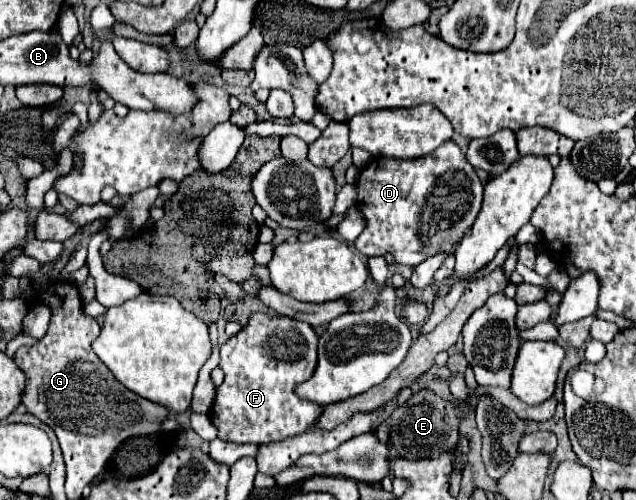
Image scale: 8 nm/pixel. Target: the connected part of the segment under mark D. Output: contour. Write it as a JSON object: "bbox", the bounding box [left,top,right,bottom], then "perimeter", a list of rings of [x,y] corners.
{"bbox":[354,140,484,266],"perimeter":[[[448,140],[432,154],[414,160],[374,158],[368,166],[360,170],[360,176],[356,180],[356,190],[358,190],[356,206],[358,210],[362,210],[366,218],[366,228],[354,242],[354,246],[366,256],[382,256],[390,252],[398,264],[416,266],[432,254],[448,252],[466,234],[466,230],[470,230],[482,206],[484,186],[474,166],[466,162],[466,156],[462,154],[460,146]]]}

